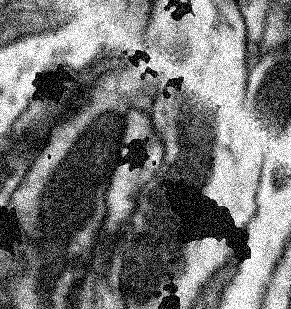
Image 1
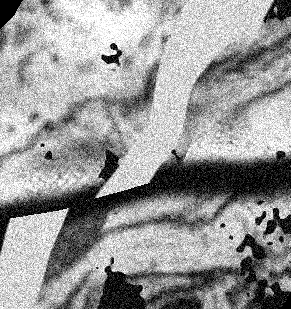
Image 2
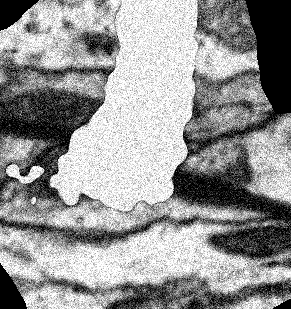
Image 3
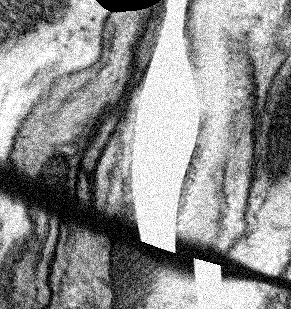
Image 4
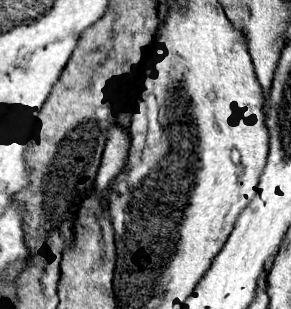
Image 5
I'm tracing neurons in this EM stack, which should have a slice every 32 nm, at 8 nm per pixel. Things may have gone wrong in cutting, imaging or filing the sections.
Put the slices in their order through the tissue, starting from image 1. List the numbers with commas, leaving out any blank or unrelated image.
1, 3, 5, 4, 2

